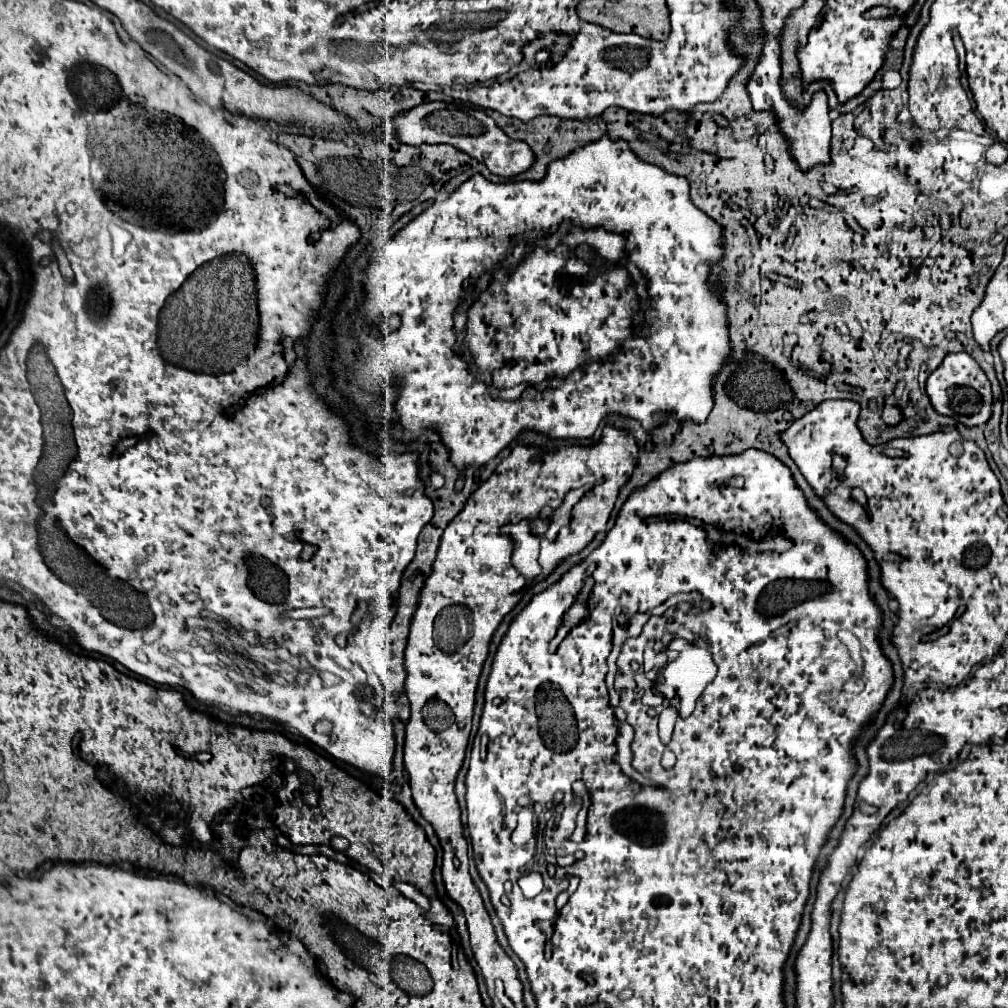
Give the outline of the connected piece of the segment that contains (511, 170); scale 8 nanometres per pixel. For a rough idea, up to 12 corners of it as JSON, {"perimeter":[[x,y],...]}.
{"perimeter":[[463,102],[393,116],[403,144],[451,144],[493,174],[531,166],[531,148]]}

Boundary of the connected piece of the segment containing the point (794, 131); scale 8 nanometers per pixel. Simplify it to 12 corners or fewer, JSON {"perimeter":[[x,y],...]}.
{"perimeter":[[763,84],[797,164],[829,162],[831,118],[819,90],[797,108],[783,84]]}

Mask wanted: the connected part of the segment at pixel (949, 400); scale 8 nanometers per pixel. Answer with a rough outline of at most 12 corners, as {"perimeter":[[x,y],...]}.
{"perimeter":[[967,352],[927,378],[939,414],[965,426],[991,416],[991,384]]}

